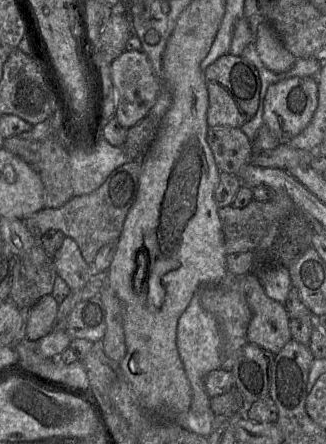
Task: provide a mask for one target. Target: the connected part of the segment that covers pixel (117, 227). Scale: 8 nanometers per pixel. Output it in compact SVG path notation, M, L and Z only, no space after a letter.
M131 160L123 164L95 191L74 196L58 208L44 207L25 218L23 221L26 228L35 238L40 238L52 229L61 231L77 242L83 259L89 265L92 264L102 246L119 238L126 215L136 198L141 169L141 160Z

